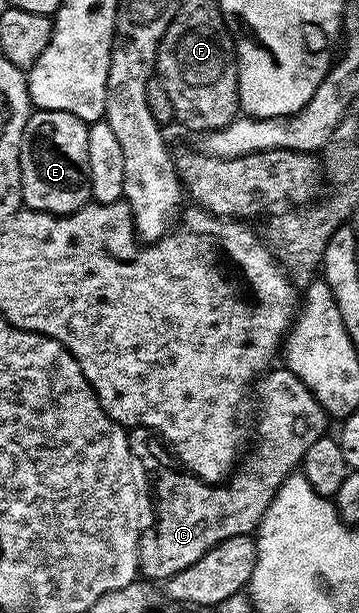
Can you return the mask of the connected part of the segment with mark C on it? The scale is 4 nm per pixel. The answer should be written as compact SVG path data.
M275 367L262 374L254 382L253 397L254 393L263 404L259 426L255 429L259 438L251 454L238 462L226 483L209 485L182 468L163 469L173 461L172 454L162 444L155 445L156 438L151 430L138 427L130 430L129 447L133 455L144 469L159 469L153 473L153 520L139 541L139 573L144 578L156 583L166 582L168 577L185 571L185 567L193 567L201 555L225 539L242 533L254 534L281 483L302 466L305 451L328 432L326 410L309 387L286 367Z

